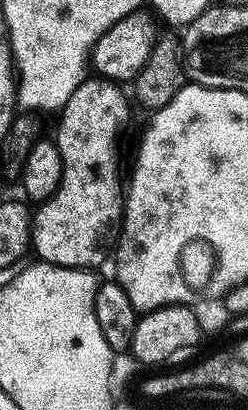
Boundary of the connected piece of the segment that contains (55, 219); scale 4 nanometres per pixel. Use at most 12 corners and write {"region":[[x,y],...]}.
{"region":[[83,80],[63,104],[63,174],[34,210],[38,260],[94,270],[123,224],[131,105]]}

